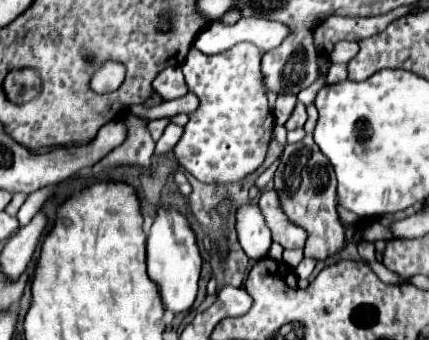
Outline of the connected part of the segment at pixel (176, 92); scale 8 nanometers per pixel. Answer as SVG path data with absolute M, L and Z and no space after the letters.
M167 67L163 69L155 81L153 81L153 87L155 91L167 101L167 99L179 99L187 93L187 87L185 87L185 79L183 79L183 73L179 67Z

